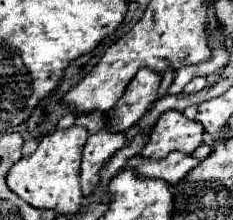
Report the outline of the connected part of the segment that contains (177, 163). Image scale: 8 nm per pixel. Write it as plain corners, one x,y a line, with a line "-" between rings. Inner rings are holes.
174,152
174,154
168,154
164,160
150,160
150,158
132,156
126,162
126,168
134,170
140,178
156,178
156,180
164,180
168,184
176,184
198,162
200,160
196,160
192,156
184,156
182,152
180,154

